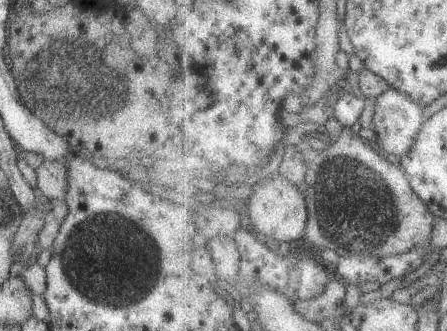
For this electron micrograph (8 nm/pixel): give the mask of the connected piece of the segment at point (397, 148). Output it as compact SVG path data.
M390 89L384 93L376 103L376 113L374 119L375 130L378 134L378 143L381 148L395 156L404 157L410 153L417 142L417 136L430 118L424 111L425 106L413 99L409 94L398 89Z

